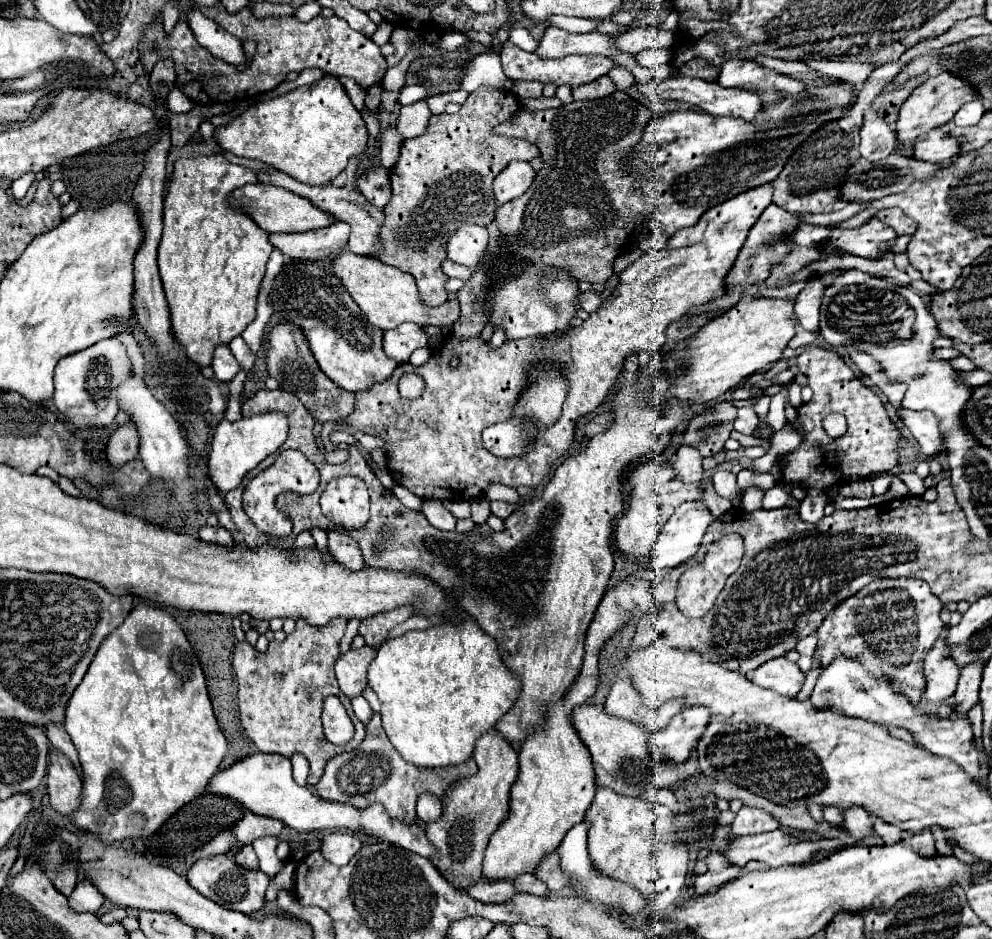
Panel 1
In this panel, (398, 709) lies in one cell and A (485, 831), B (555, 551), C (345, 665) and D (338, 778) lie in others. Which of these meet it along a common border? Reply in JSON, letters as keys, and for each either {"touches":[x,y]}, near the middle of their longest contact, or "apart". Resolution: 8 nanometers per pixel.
{"A":{"touches":[478,738]},"B":{"touches":[502,661]},"C":{"touches":[368,666]},"D":{"touches":[410,761]}}

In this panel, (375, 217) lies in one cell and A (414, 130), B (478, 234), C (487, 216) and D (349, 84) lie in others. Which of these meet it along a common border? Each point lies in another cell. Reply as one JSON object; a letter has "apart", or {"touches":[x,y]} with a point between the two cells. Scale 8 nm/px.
{"A":"apart","B":"apart","C":{"touches":[379,231]},"D":"apart"}

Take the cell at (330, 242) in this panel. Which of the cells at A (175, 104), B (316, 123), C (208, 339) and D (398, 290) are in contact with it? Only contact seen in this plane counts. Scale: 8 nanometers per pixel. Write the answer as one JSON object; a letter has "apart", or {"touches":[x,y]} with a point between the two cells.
{"A":"apart","B":"apart","C":{"touches":[270,242]},"D":{"touches":[337,253]}}

